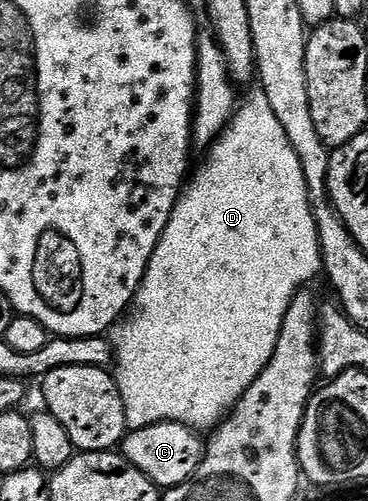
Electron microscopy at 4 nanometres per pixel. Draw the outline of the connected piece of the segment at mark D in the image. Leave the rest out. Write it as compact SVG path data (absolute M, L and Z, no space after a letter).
M253 88L249 94L249 103L244 106L245 103L236 111L225 131L217 137L217 141L208 147L206 154L209 155L206 156L205 163L198 168L194 178L192 175L188 179L187 185L182 189L181 196L167 220L167 228L163 228L163 236L147 264L147 272L133 300L131 313L111 331L111 345L115 367L117 366L117 370L115 369L117 387L123 396L123 404L127 408L130 423L178 422L198 432L212 431L237 405L237 401L245 395L247 388L255 384L259 372L263 372L263 368L271 360L275 344L279 340L279 332L283 328L283 316L287 316L291 300L316 274L318 277L322 273L319 232L315 228L315 216L311 216L311 204L307 200L307 180L303 180L299 156L295 156L295 148L291 148L291 140L287 140L283 124L279 124L275 111L271 109L271 100L267 100L267 92Z

